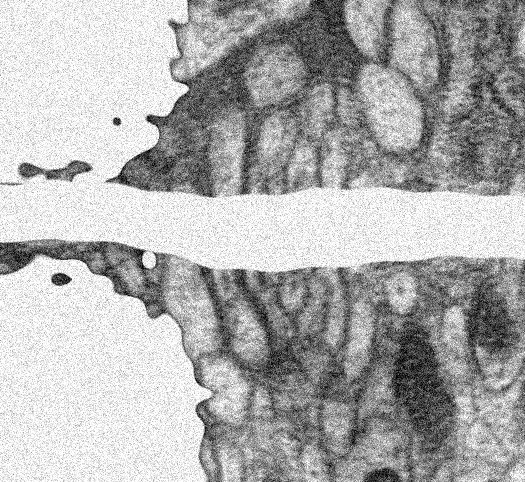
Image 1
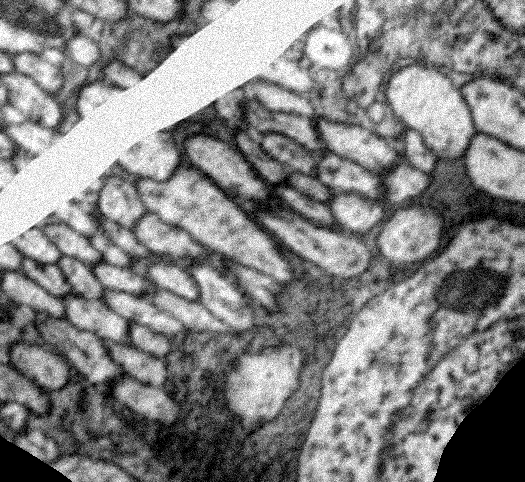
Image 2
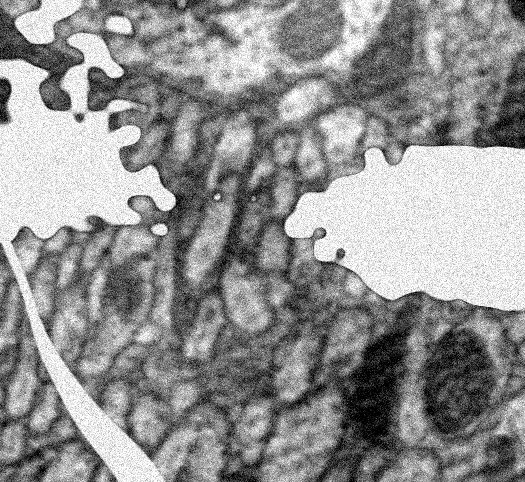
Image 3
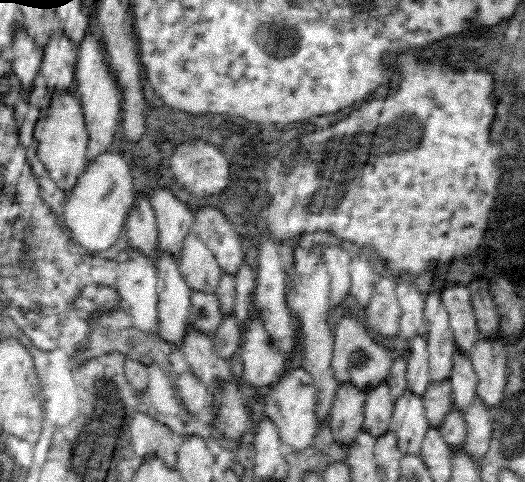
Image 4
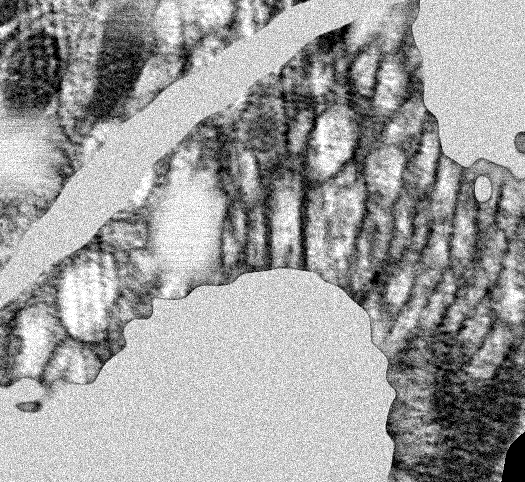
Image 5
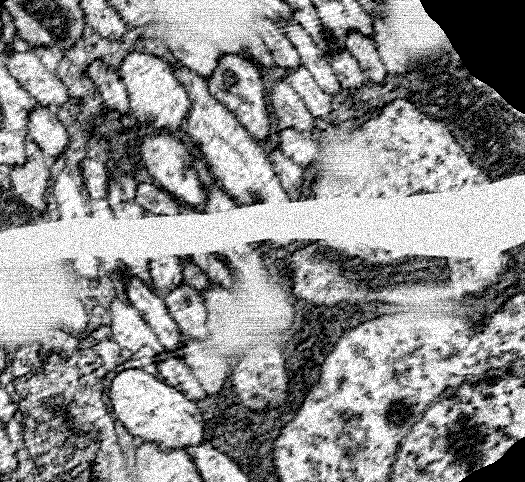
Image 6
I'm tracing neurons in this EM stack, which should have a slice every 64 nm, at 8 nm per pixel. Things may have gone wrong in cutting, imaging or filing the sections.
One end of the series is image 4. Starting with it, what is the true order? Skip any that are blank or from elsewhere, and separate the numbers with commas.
4, 6, 1, 2, 5, 3

